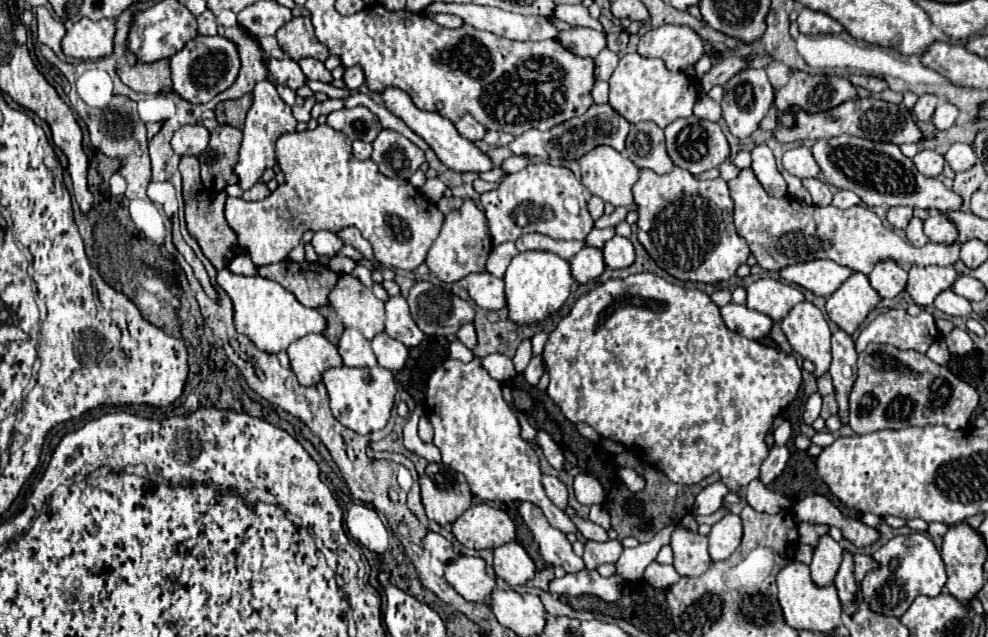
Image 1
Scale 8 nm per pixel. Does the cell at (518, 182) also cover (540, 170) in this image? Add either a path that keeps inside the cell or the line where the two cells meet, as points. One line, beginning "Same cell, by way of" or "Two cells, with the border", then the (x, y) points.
Same cell, by way of (529, 182)

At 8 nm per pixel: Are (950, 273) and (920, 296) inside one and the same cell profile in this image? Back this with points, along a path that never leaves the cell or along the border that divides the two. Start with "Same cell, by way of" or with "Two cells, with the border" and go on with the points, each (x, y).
Same cell, by way of (939, 275), (928, 294)

